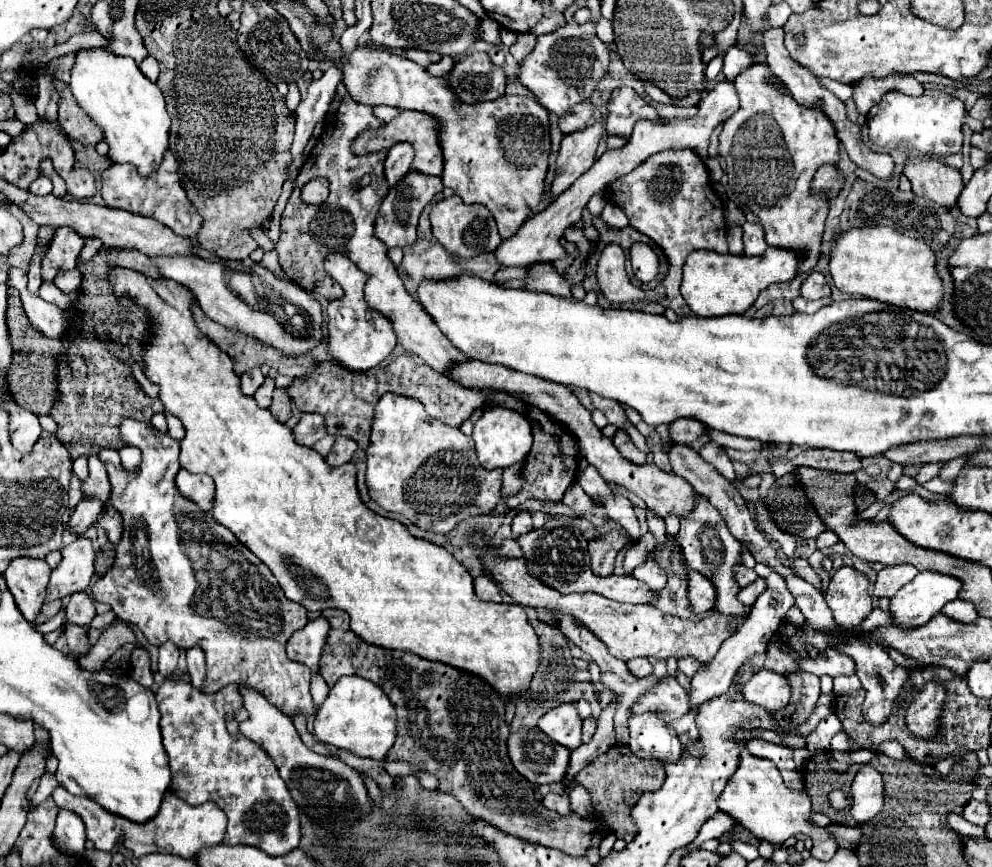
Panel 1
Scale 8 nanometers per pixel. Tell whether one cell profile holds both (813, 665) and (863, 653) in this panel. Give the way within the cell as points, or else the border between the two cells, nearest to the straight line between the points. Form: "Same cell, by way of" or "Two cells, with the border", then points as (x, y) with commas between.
Two cells, with the border (836, 646), (836, 649), (839, 650), (839, 652), (848, 653), (849, 656), (853, 657), (853, 660), (856, 660), (856, 675)

